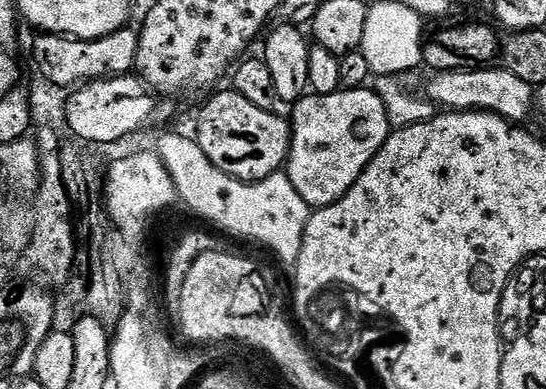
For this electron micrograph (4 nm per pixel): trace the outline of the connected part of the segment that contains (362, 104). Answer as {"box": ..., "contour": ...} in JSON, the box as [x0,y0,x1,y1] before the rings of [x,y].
{"box":[285,88,393,210],"contour":[[[340,88],[333,94],[304,95],[289,113],[291,152],[285,174],[312,210],[341,200],[393,132],[385,103],[372,89]]]}

